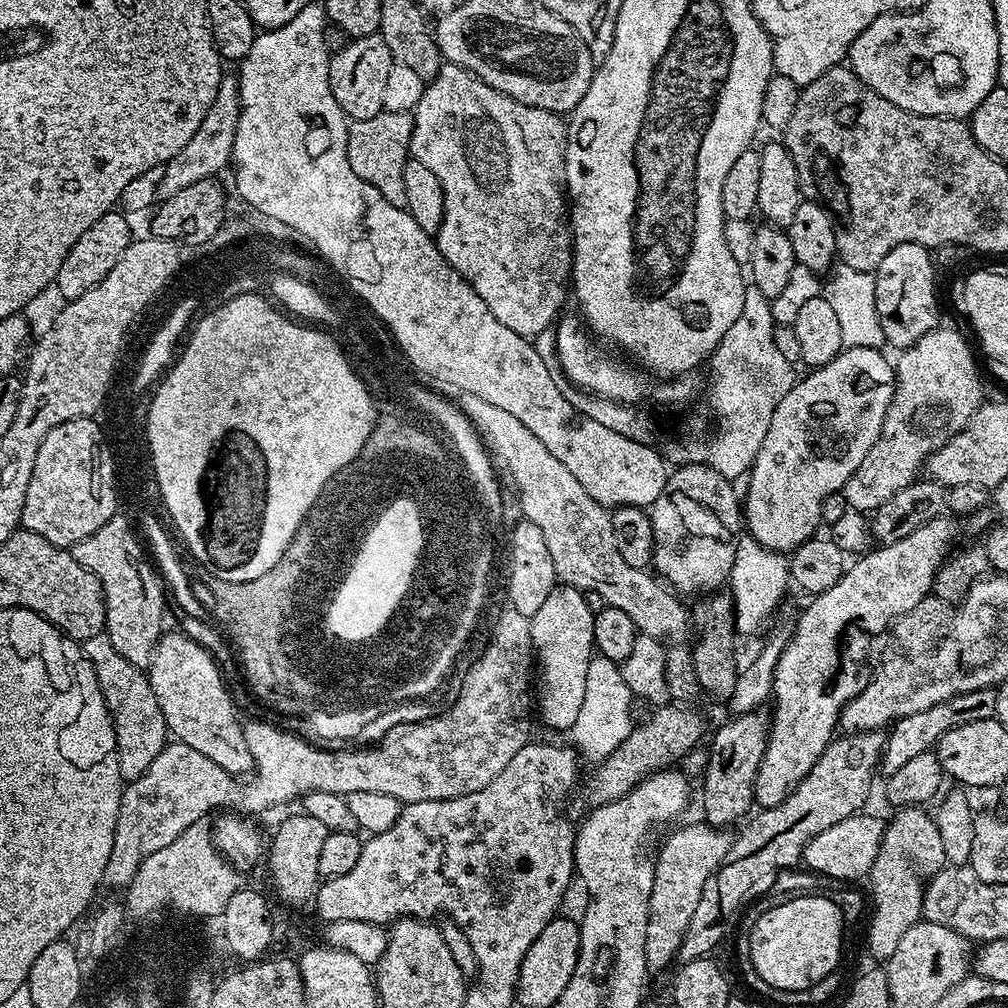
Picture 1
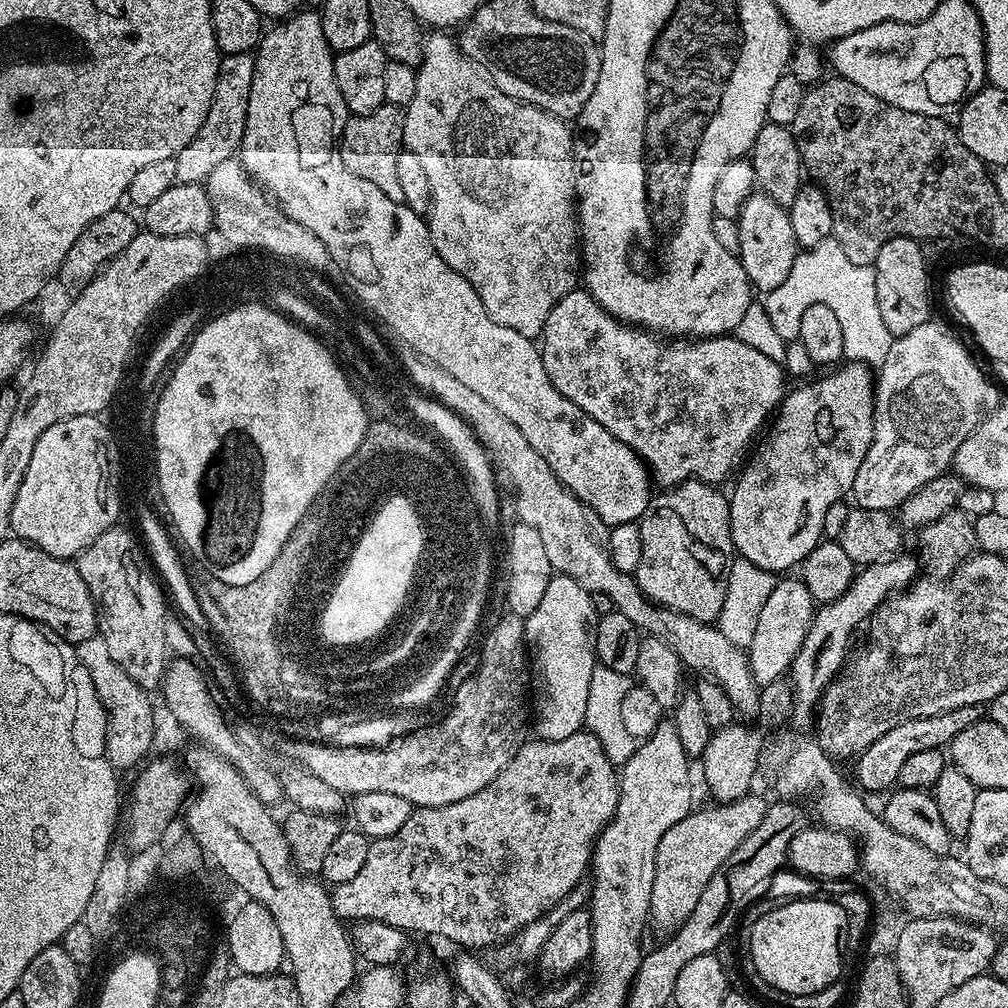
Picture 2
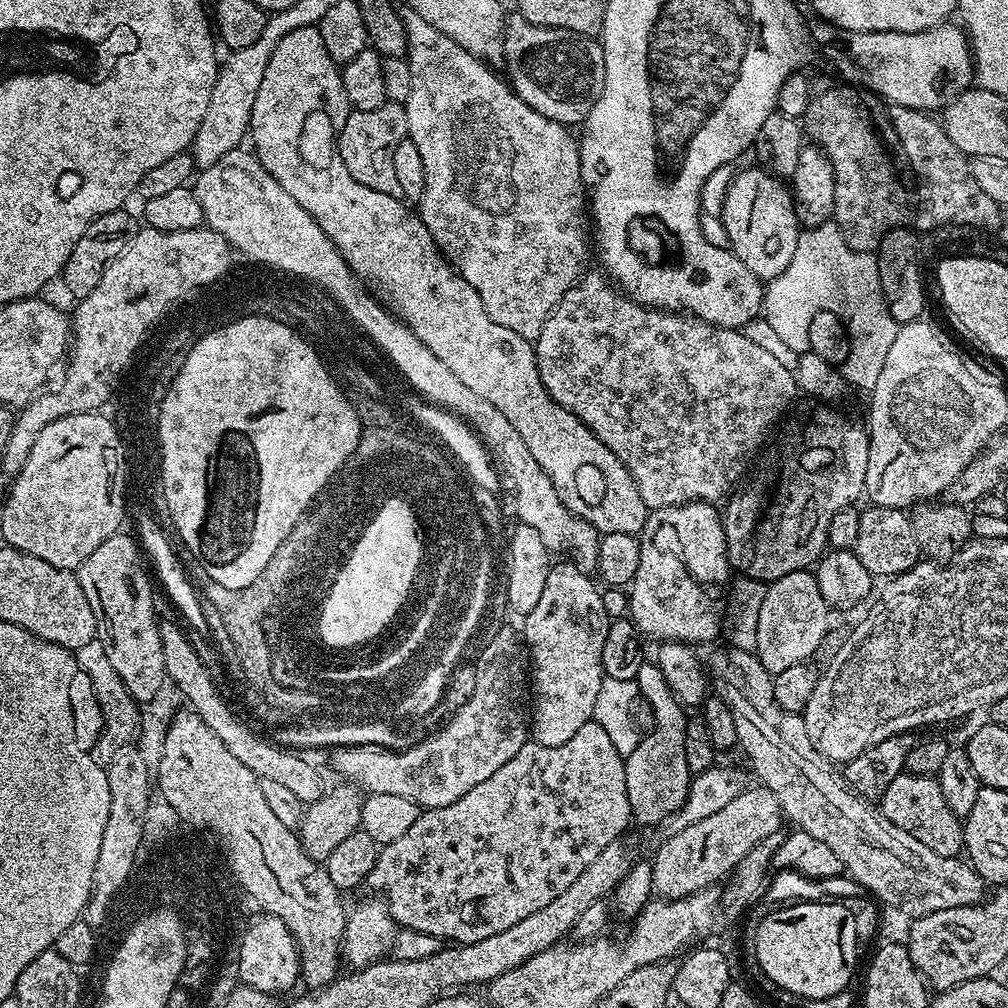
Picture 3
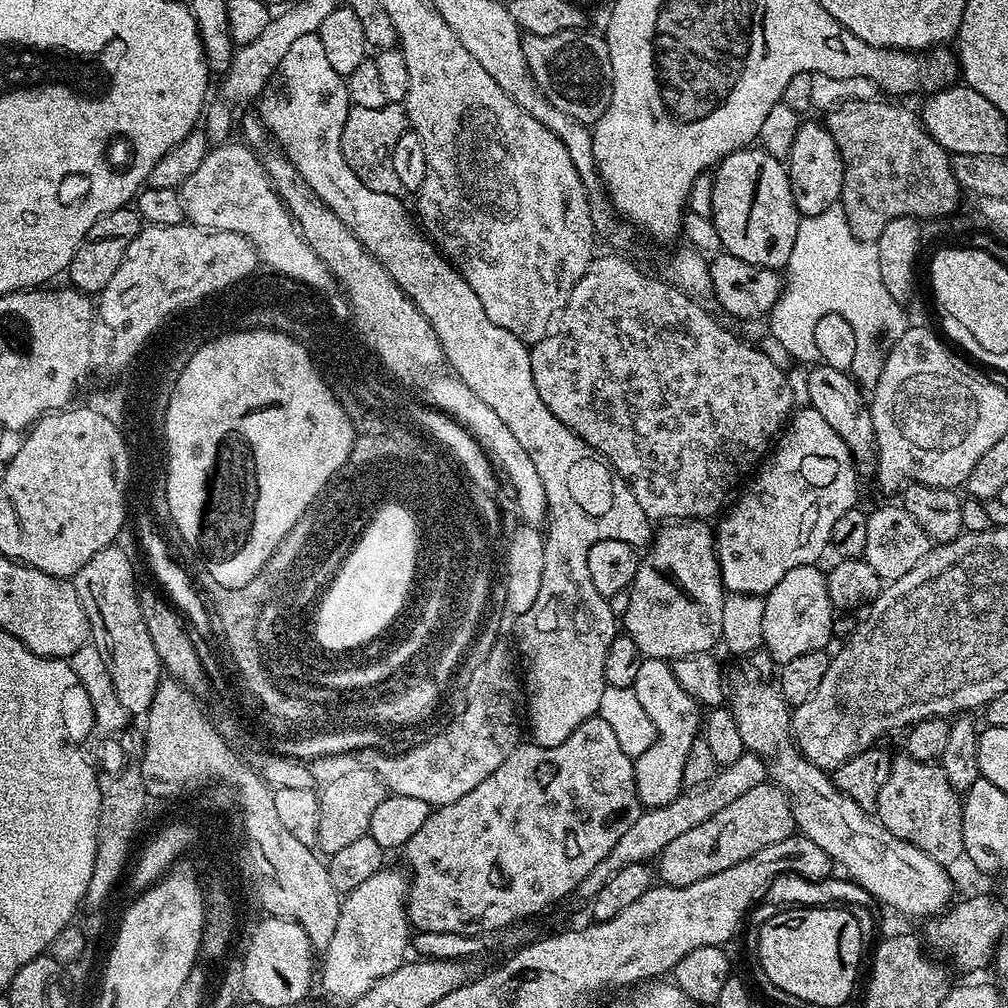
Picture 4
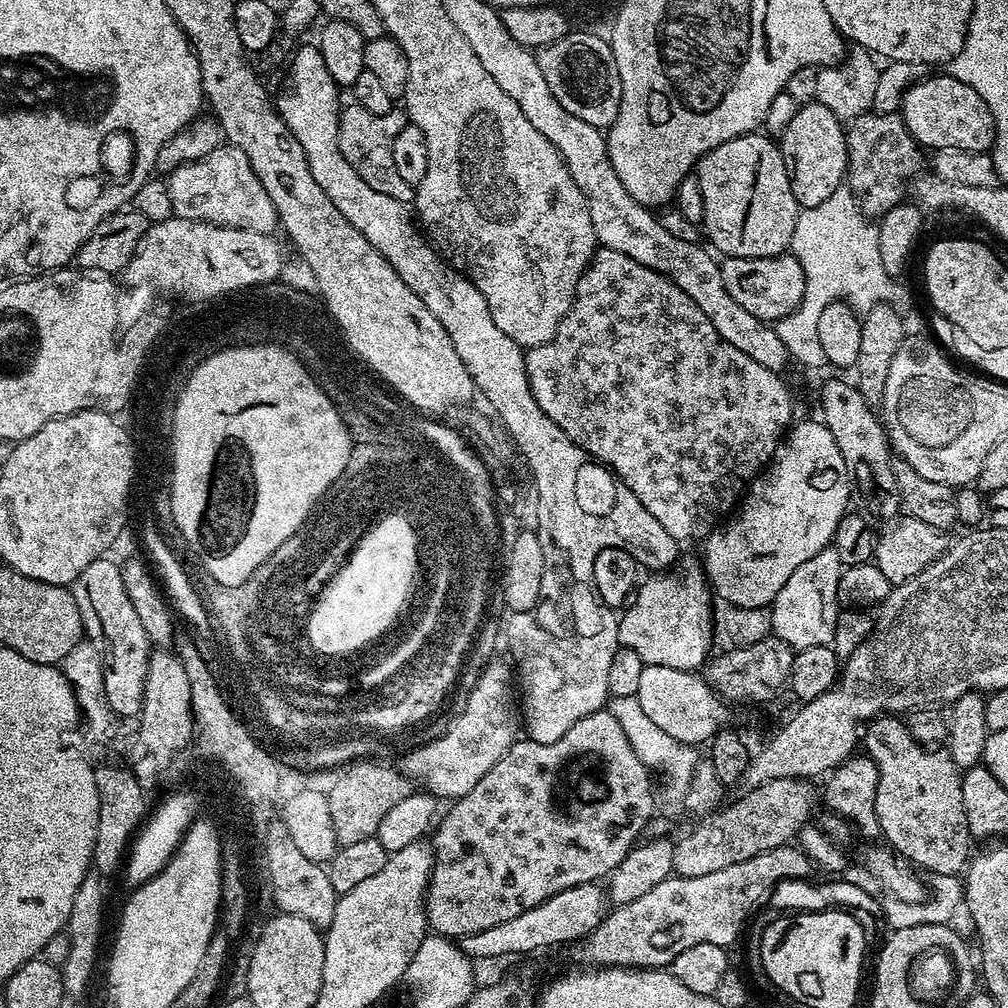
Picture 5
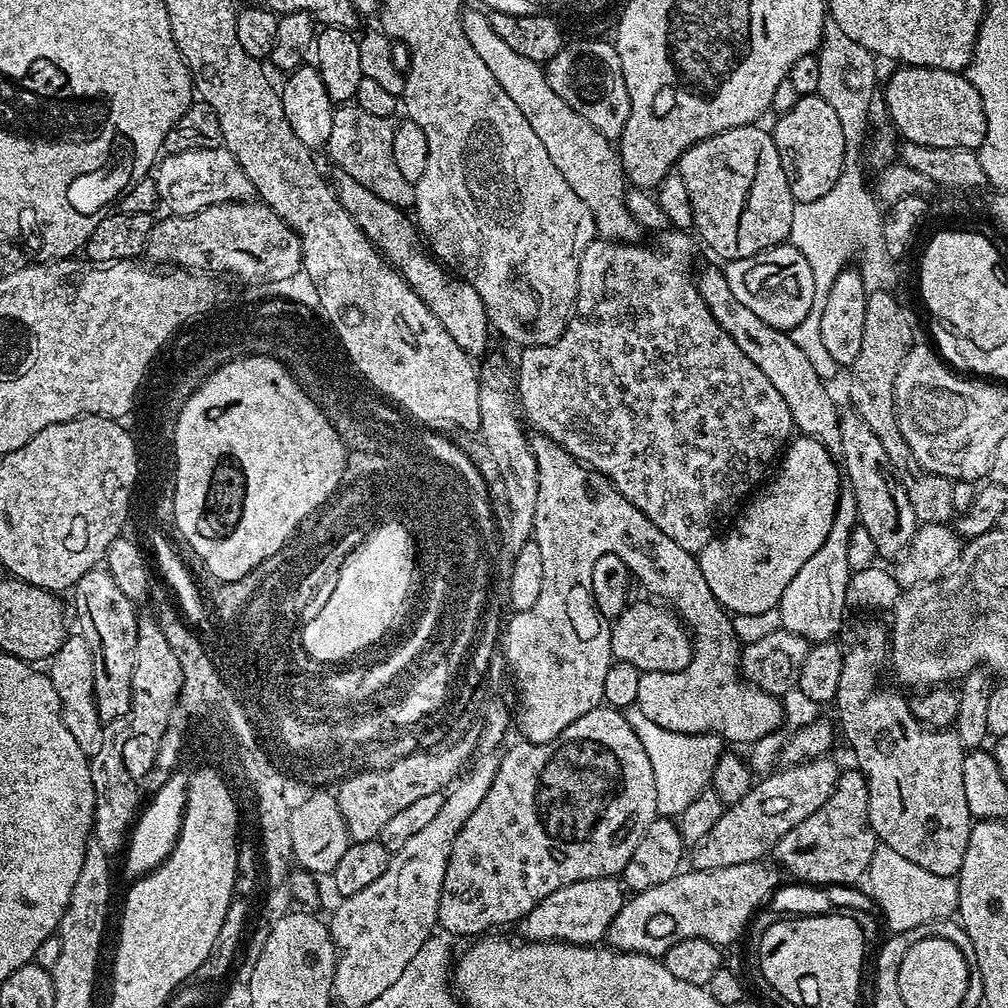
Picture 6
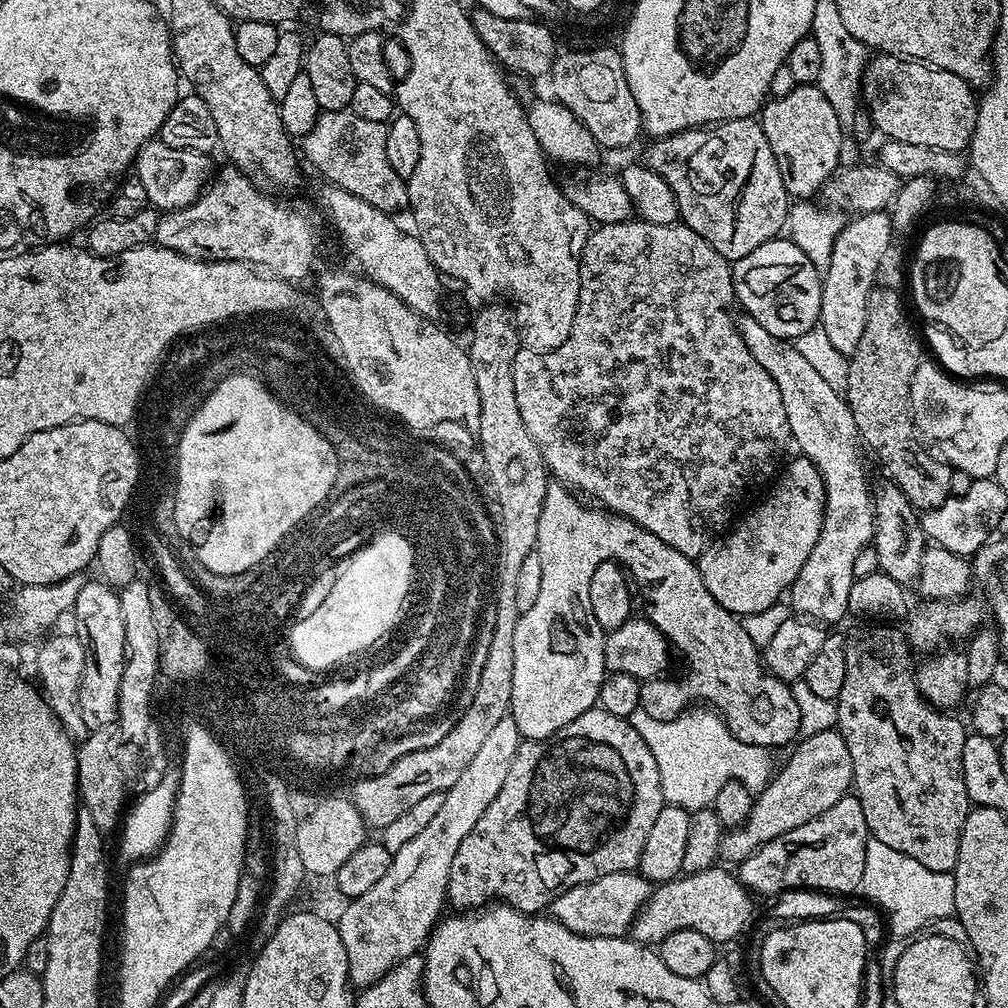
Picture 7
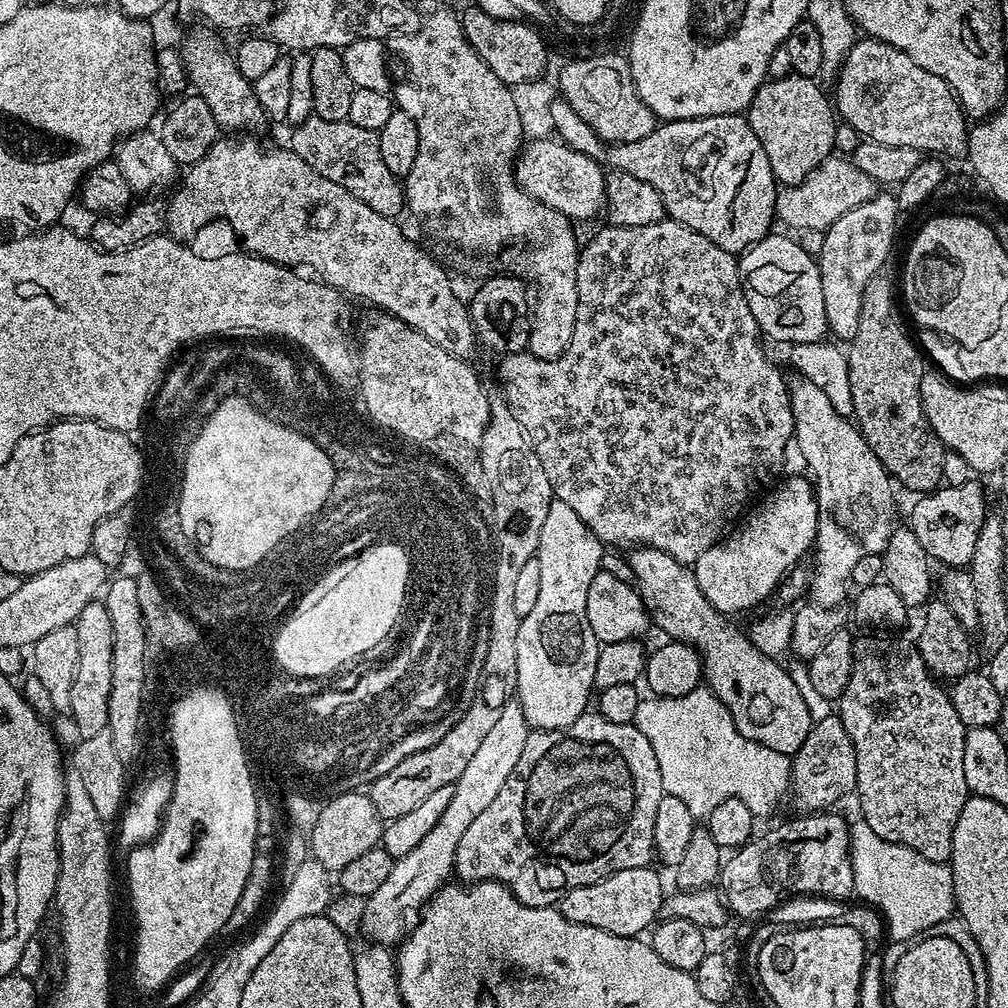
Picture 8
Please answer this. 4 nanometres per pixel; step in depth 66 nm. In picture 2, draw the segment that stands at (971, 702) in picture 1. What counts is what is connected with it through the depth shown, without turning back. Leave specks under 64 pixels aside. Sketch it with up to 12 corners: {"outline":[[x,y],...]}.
{"outline":[[979,707],[898,722],[855,757],[857,785],[887,793],[918,750],[947,749]]}

